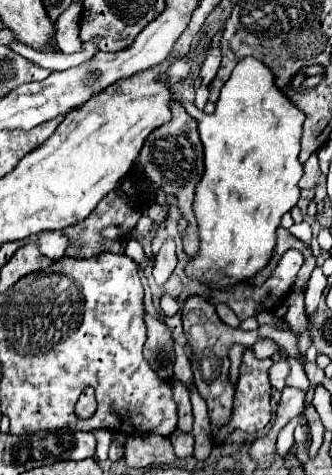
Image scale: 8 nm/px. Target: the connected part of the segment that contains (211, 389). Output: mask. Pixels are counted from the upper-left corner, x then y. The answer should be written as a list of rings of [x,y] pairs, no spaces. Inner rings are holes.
[[[190,299],[186,303],[186,307],[182,309],[182,321],[184,321],[184,333],[188,339],[188,345],[192,349],[192,357],[190,357],[190,367],[194,373],[194,383],[202,395],[202,399],[208,405],[208,415],[210,415],[210,429],[212,429],[212,439],[214,445],[220,447],[222,443],[218,441],[218,431],[226,425],[226,421],[230,421],[232,417],[232,397],[234,397],[234,387],[228,379],[228,349],[232,343],[240,343],[240,345],[254,345],[260,339],[272,339],[278,347],[286,349],[288,353],[298,357],[298,349],[296,349],[296,337],[292,331],[280,331],[274,325],[260,325],[256,331],[244,331],[244,329],[232,329],[228,325],[224,325],[220,321],[220,317],[216,315],[216,309],[212,303],[208,303],[206,299]]]

